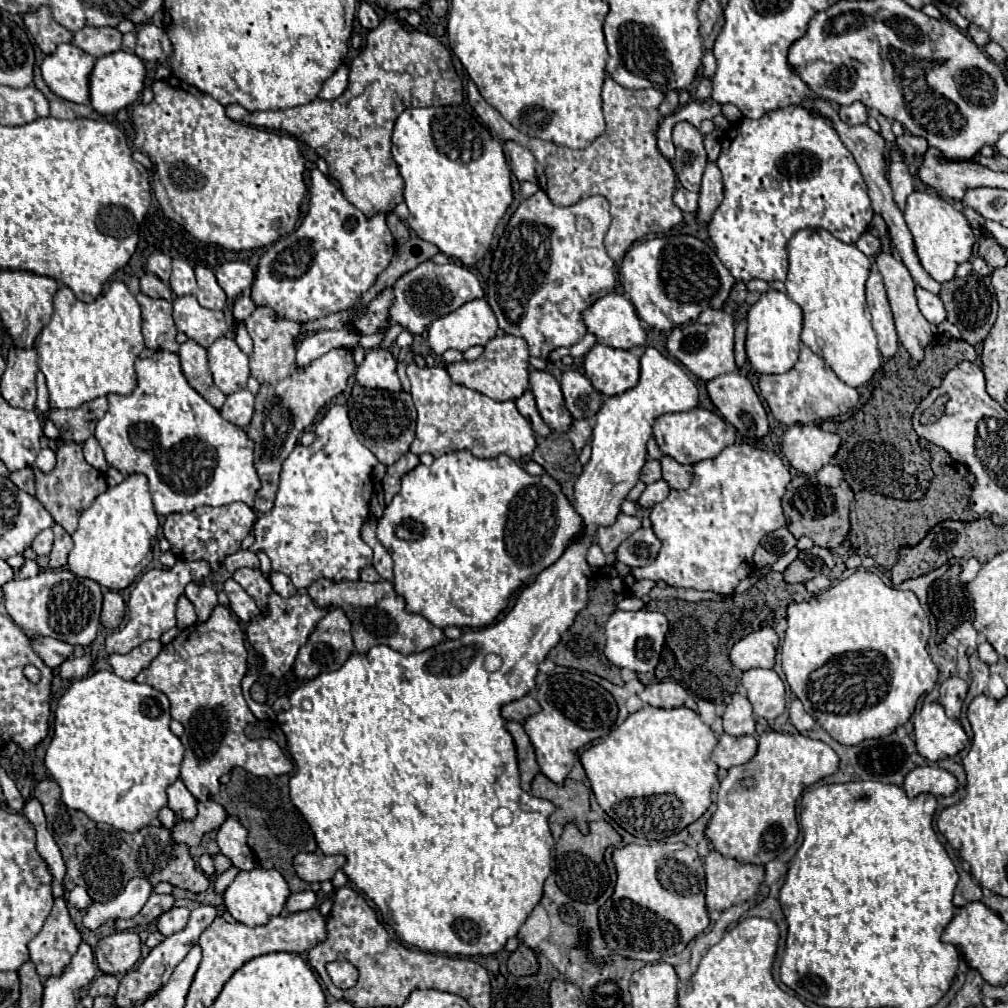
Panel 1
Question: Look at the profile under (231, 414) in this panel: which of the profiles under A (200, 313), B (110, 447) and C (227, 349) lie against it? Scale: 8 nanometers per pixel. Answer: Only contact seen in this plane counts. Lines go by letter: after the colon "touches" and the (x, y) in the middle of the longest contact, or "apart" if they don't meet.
A: apart
B: touches (230, 422)
C: touches (236, 391)

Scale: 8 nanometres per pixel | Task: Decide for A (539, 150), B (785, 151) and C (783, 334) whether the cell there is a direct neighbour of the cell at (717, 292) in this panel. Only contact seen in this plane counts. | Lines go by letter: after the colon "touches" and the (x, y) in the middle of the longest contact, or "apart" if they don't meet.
A: touches (639, 240)
B: touches (724, 265)
C: apart

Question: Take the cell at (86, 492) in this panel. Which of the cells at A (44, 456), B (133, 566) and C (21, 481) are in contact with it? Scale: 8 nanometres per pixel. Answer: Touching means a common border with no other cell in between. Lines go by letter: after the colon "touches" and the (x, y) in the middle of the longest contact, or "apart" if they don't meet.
A: touches (51, 470)
B: touches (86, 509)
C: touches (35, 482)

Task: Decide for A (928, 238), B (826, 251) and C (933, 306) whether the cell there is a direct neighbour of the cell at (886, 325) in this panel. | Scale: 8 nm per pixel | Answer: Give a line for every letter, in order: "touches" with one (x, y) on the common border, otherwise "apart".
A: apart
B: touches (871, 316)
C: apart

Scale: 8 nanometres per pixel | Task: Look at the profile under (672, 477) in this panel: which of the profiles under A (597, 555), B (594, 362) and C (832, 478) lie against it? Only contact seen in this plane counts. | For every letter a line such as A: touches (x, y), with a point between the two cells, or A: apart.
A: apart
B: apart
C: apart

